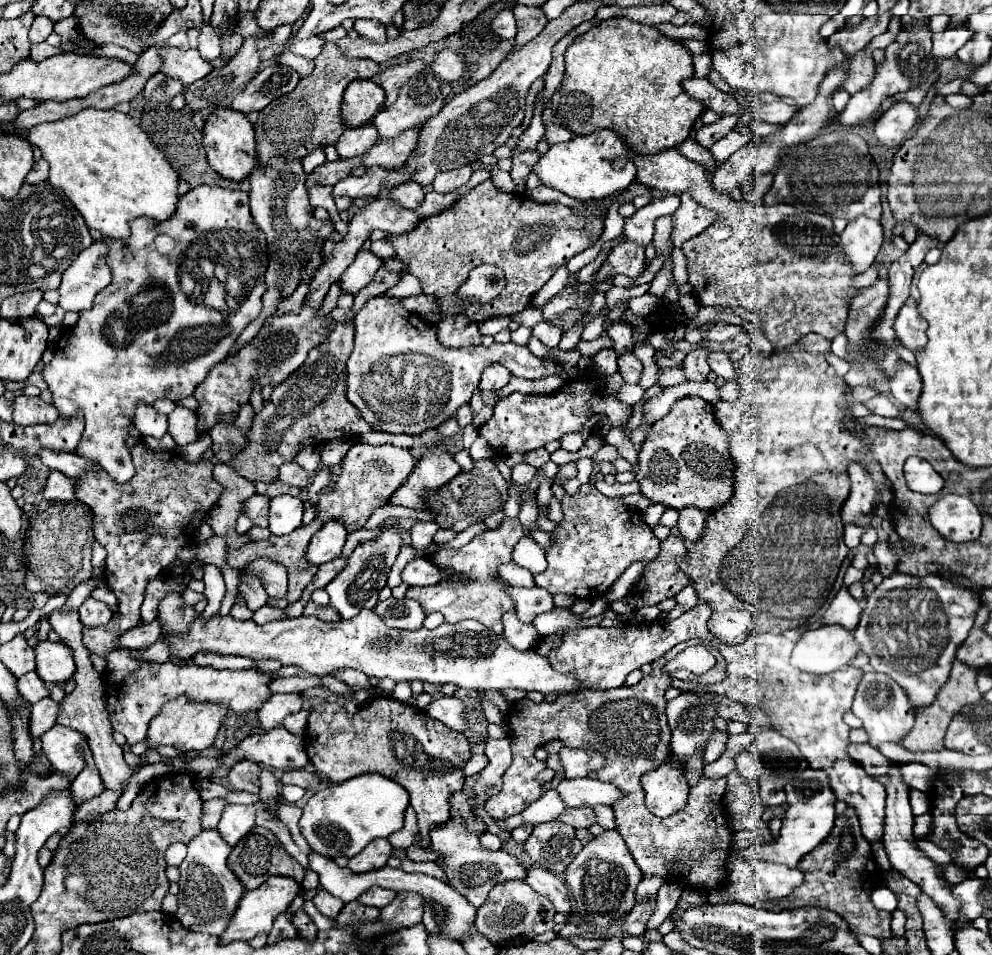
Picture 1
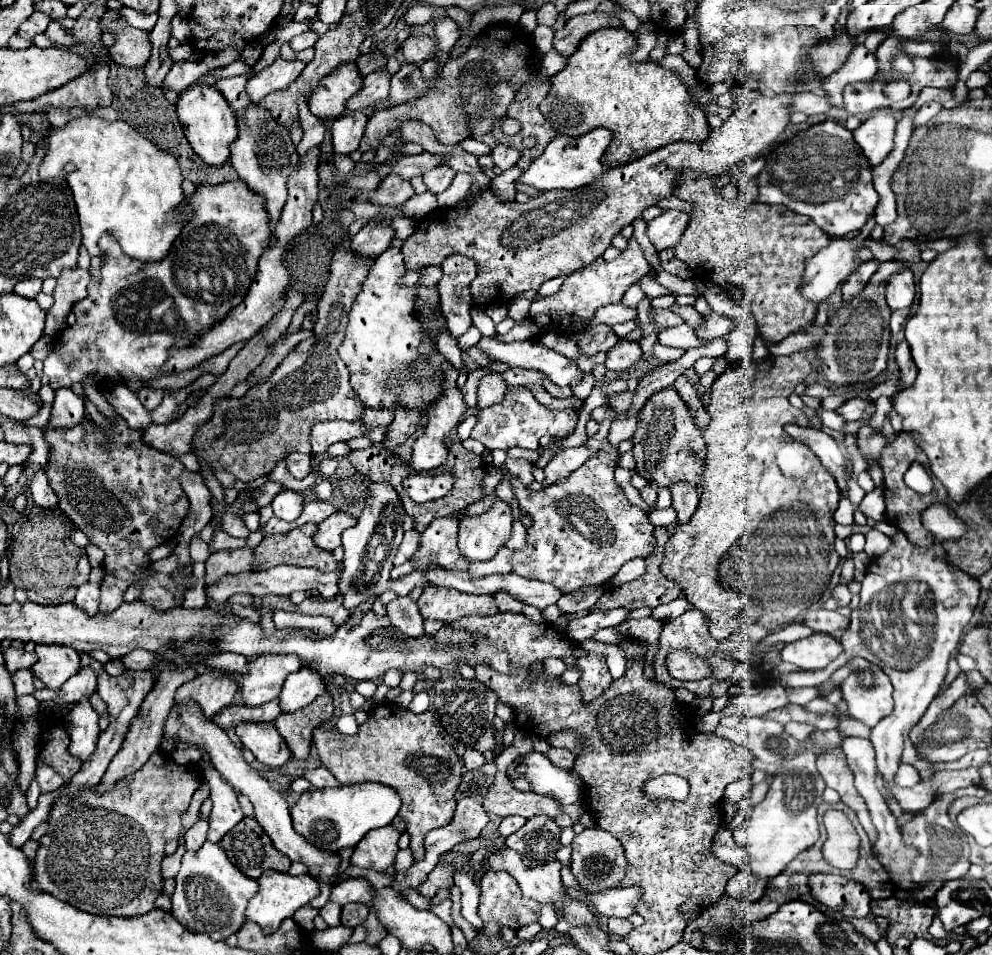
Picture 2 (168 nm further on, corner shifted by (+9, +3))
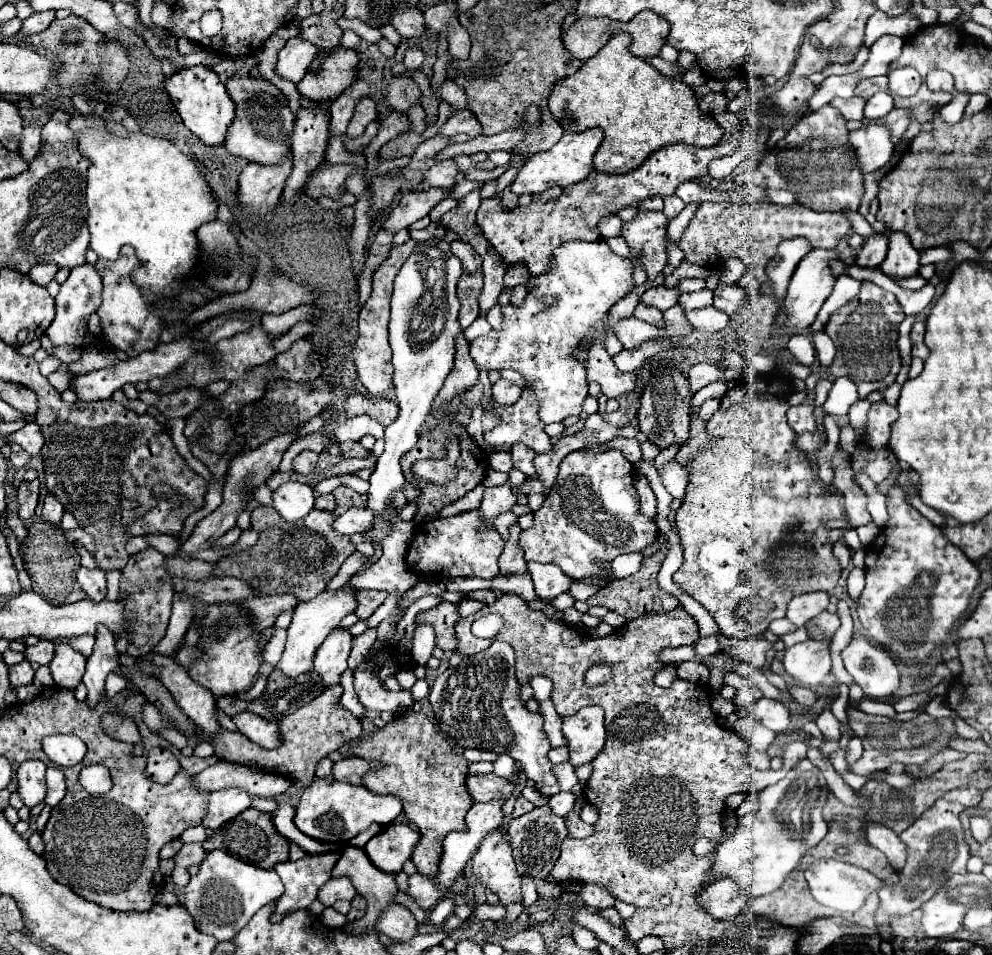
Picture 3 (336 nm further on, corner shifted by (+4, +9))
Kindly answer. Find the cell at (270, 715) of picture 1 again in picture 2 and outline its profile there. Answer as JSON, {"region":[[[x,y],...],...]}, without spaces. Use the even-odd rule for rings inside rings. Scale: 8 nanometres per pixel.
{"region":[[[303,666],[301,670],[293,672],[287,682],[283,684],[283,690],[279,694],[283,712],[295,712],[307,704],[311,704],[317,696],[327,692],[325,676],[315,672],[309,666]]]}

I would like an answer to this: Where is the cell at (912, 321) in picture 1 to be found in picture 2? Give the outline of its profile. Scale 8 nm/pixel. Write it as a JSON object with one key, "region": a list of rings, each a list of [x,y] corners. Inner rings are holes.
{"region":[[[911,268],[891,274],[887,282],[887,304],[891,310],[907,308],[913,304],[915,298],[915,280]]]}

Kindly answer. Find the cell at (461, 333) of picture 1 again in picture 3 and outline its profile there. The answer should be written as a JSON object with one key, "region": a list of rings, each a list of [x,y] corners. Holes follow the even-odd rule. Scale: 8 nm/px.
{"region":[[[454,240],[450,248],[452,248],[452,254],[462,260],[462,274],[458,280],[458,300],[462,308],[460,308],[458,320],[460,320],[460,328],[464,330],[478,318],[478,294],[482,290],[482,256],[468,242],[462,242],[462,240]]]}

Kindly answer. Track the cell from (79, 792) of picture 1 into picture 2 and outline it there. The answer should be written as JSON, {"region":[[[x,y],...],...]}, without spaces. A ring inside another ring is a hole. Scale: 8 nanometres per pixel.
{"region":[[[83,696],[81,702],[77,704],[77,708],[73,708],[67,716],[65,716],[65,728],[71,736],[71,746],[69,752],[81,760],[87,760],[93,750],[95,750],[95,742],[99,738],[99,714],[95,712],[95,708],[89,702],[89,696]]]}

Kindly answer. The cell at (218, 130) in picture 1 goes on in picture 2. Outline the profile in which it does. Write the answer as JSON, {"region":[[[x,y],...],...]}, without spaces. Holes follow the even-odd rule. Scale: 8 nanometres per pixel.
{"region":[[[193,84],[179,94],[175,104],[177,118],[183,126],[183,132],[191,144],[191,148],[201,156],[203,162],[211,166],[219,166],[229,158],[229,144],[237,138],[237,120],[235,112],[223,98],[223,94],[213,86]]]}

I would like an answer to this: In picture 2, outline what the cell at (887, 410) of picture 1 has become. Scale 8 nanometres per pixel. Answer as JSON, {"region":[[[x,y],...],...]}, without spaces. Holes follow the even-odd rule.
{"region":[[[851,398],[851,400],[847,400],[843,406],[839,406],[835,412],[841,414],[845,420],[859,420],[861,414],[863,414],[863,410],[865,410],[865,406],[867,406],[865,400],[861,400],[861,398]]]}

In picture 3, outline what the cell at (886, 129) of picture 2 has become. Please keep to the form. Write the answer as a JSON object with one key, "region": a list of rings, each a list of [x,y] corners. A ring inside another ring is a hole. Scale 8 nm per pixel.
{"region":[[[868,124],[850,132],[850,146],[858,156],[860,170],[874,172],[888,164],[894,144],[890,142],[890,130],[880,124]]]}

